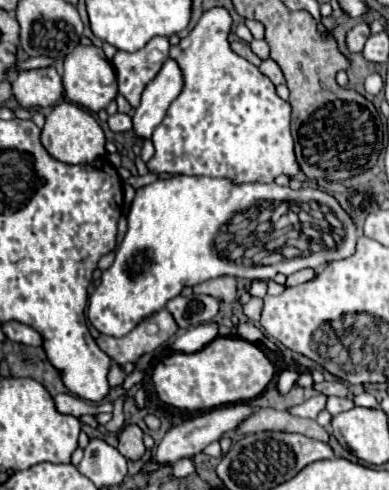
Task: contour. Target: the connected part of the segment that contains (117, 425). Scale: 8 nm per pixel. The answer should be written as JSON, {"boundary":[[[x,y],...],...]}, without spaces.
{"boundary":[[[124,393],[114,402],[112,419],[109,421],[109,423],[106,424],[106,429],[111,433],[119,433],[125,426],[125,416],[123,413],[125,395],[126,393]]]}

